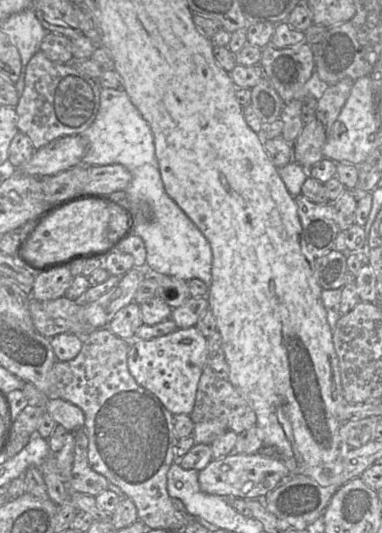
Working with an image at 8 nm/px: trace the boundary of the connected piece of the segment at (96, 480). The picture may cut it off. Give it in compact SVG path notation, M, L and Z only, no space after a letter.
M84 430L73 431L75 435L75 454L71 474L67 482L70 490L97 496L108 489L109 480L95 472L88 461L88 436Z

